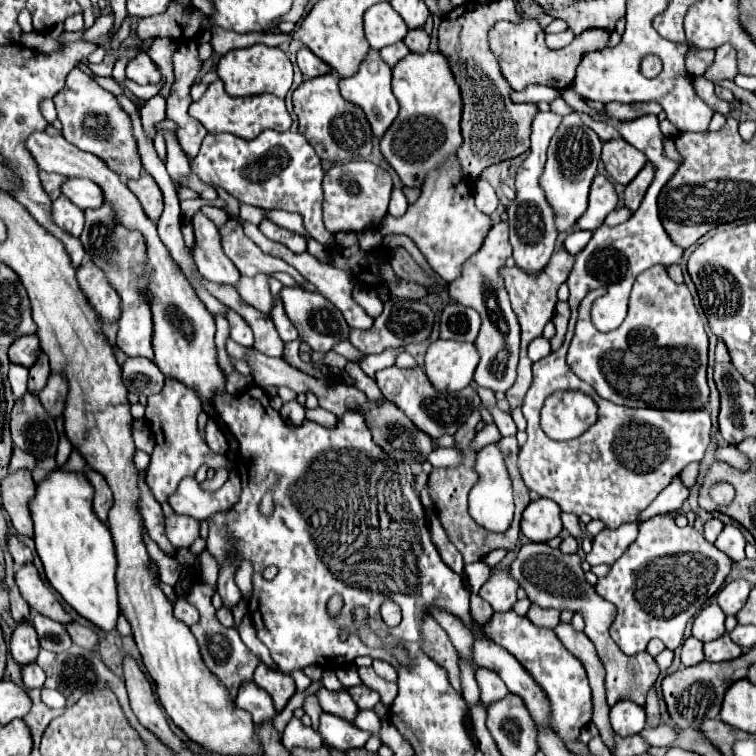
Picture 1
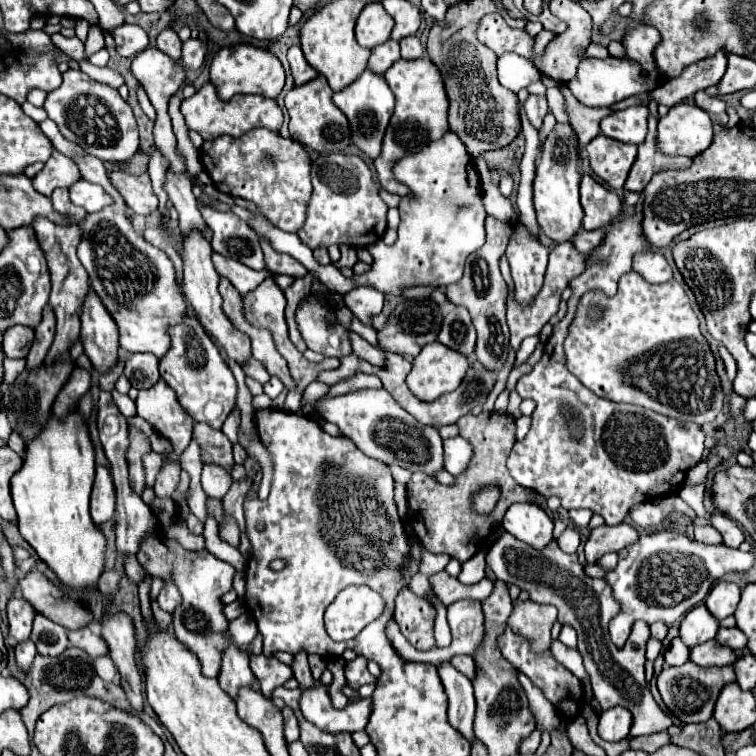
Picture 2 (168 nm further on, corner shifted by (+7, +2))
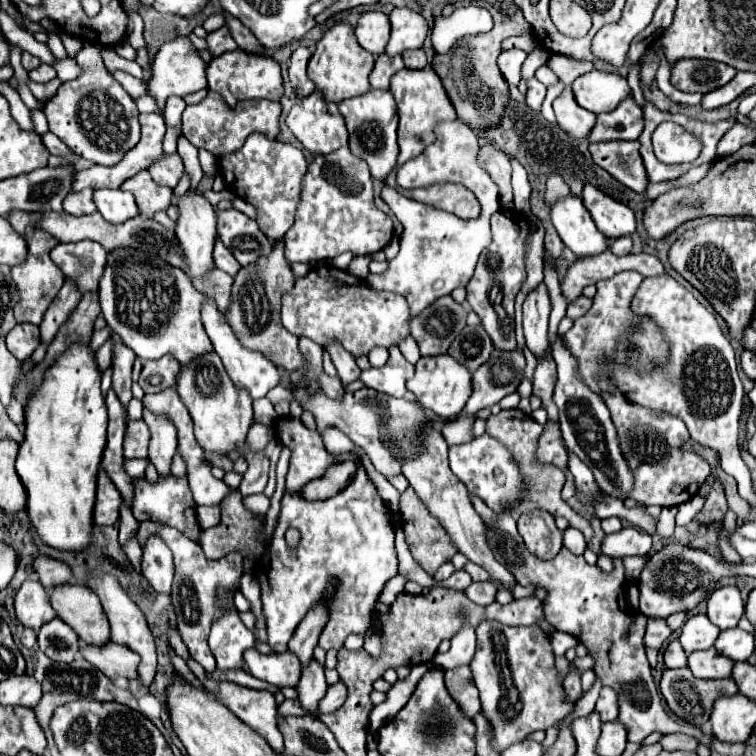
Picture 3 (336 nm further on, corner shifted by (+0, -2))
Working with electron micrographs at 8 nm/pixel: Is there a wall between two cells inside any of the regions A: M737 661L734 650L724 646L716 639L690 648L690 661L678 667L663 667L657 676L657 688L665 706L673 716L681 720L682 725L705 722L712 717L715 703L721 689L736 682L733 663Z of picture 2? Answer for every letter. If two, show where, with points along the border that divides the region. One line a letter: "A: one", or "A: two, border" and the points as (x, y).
A: two, border (690, 661), (692, 660), (704, 667), (732, 665)

